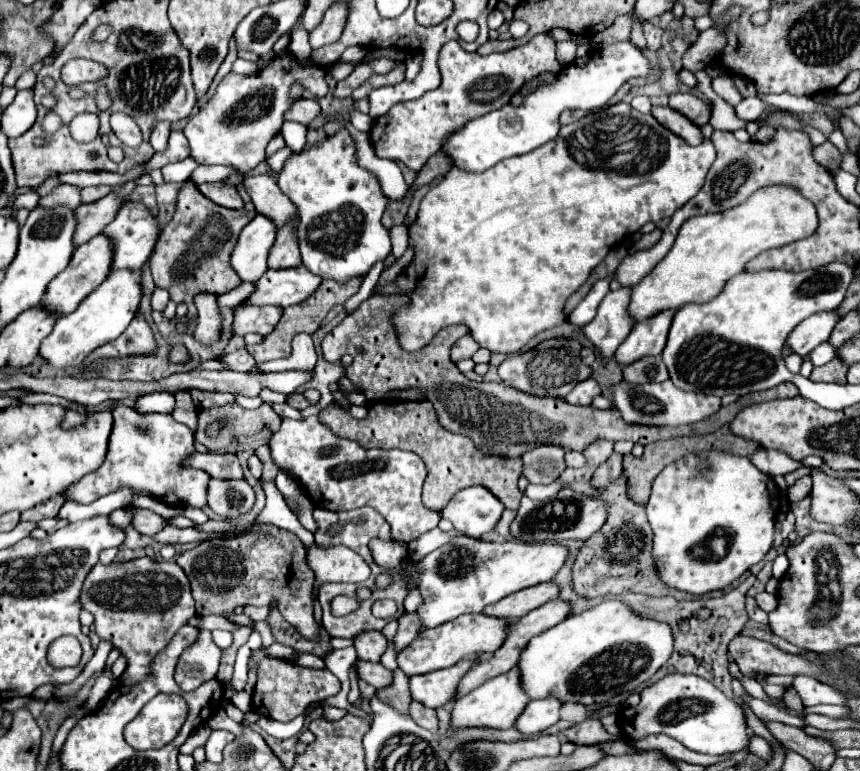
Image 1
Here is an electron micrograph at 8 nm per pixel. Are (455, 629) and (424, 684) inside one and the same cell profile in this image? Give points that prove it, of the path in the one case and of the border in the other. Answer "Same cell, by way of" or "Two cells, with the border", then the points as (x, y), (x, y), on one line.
Two cells, with the border (409, 677), (417, 676), (420, 674), (428, 674), (428, 672), (449, 668), (450, 666), (453, 666), (454, 664), (460, 662), (460, 660), (472, 658)

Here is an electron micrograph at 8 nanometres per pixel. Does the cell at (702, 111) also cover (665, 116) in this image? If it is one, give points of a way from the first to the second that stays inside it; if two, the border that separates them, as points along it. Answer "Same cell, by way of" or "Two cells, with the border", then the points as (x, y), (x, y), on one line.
Two cells, with the border (669, 106), (673, 111), (680, 112), (681, 115), (685, 116), (685, 119), (690, 120), (690, 122), (696, 124), (697, 127), (700, 127)

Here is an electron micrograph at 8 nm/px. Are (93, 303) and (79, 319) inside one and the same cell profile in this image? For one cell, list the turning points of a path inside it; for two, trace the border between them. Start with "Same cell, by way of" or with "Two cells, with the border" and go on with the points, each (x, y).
Same cell, by way of (86, 311)

